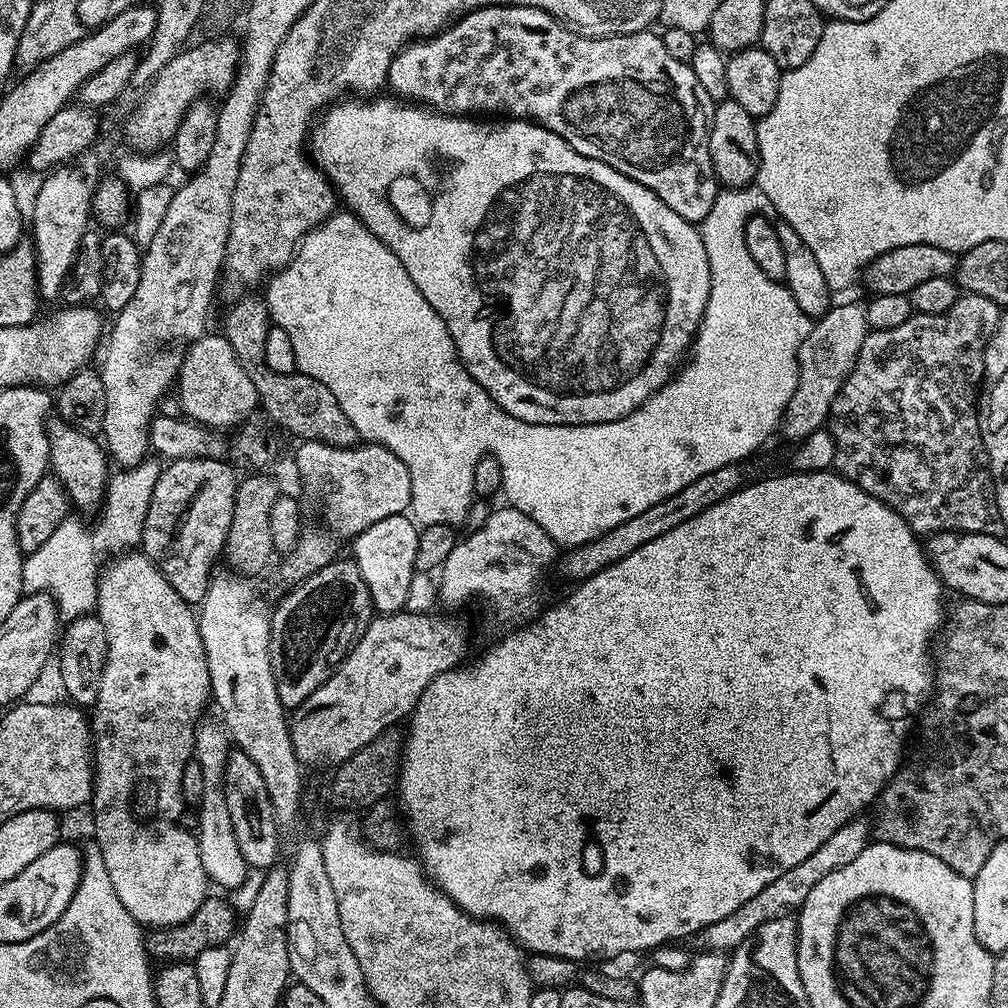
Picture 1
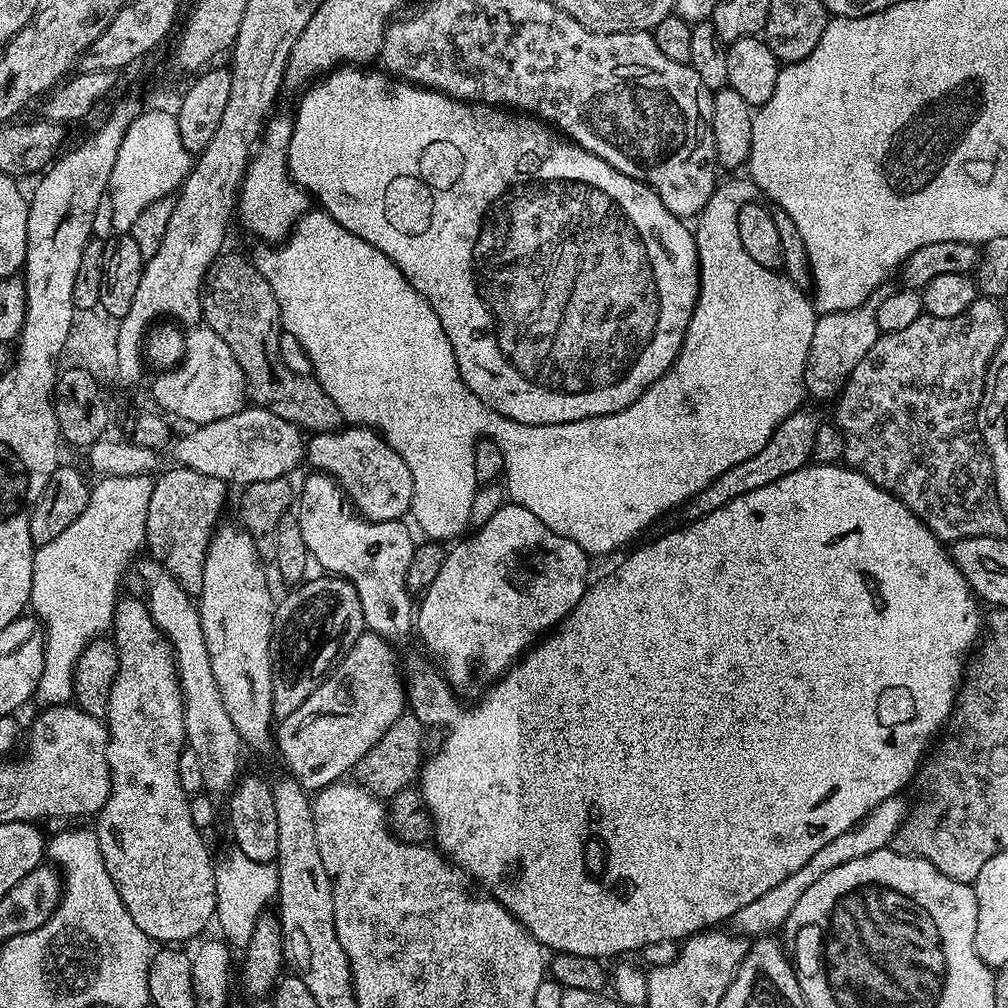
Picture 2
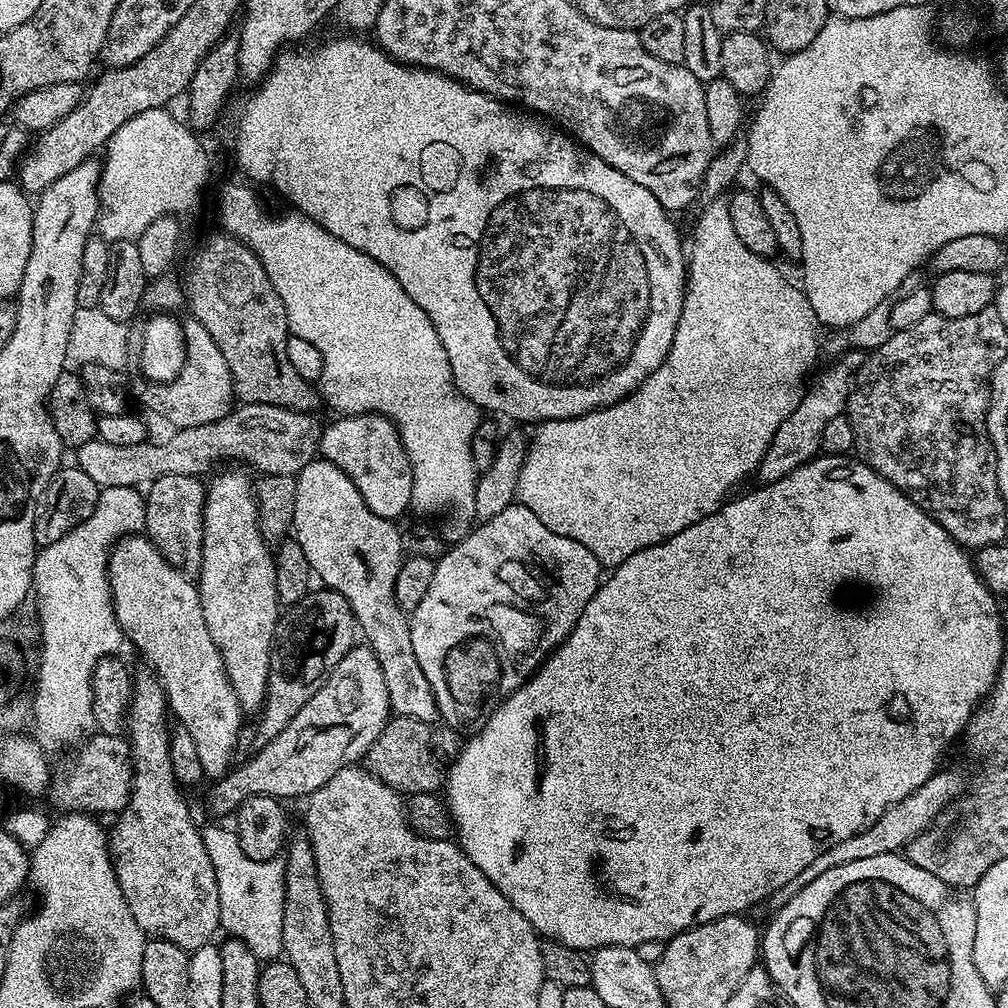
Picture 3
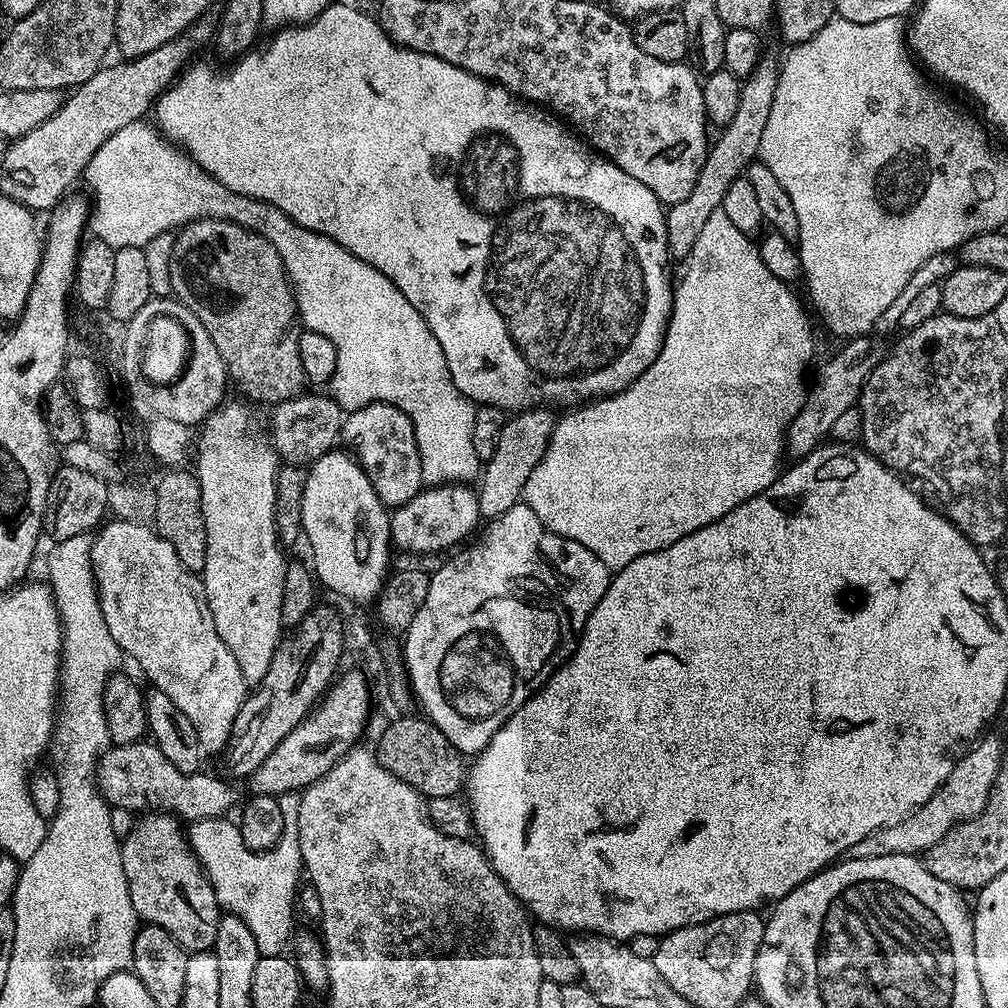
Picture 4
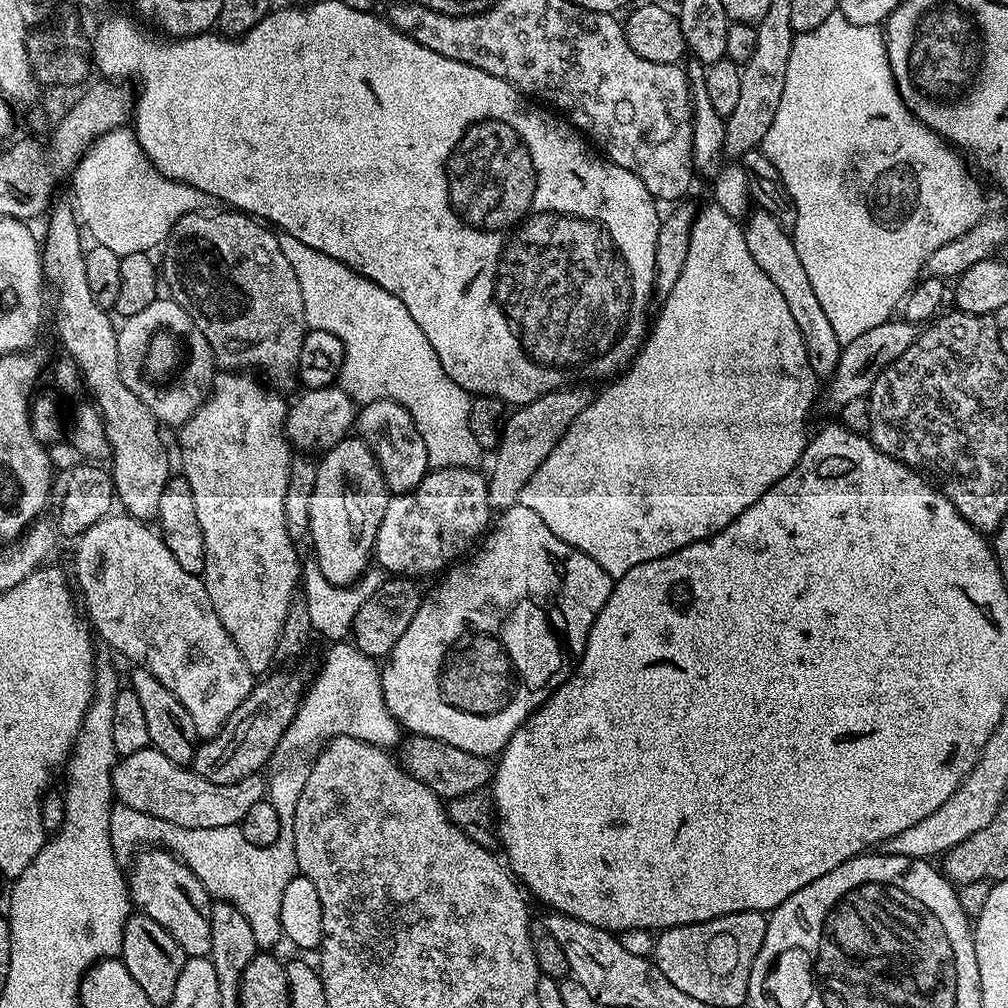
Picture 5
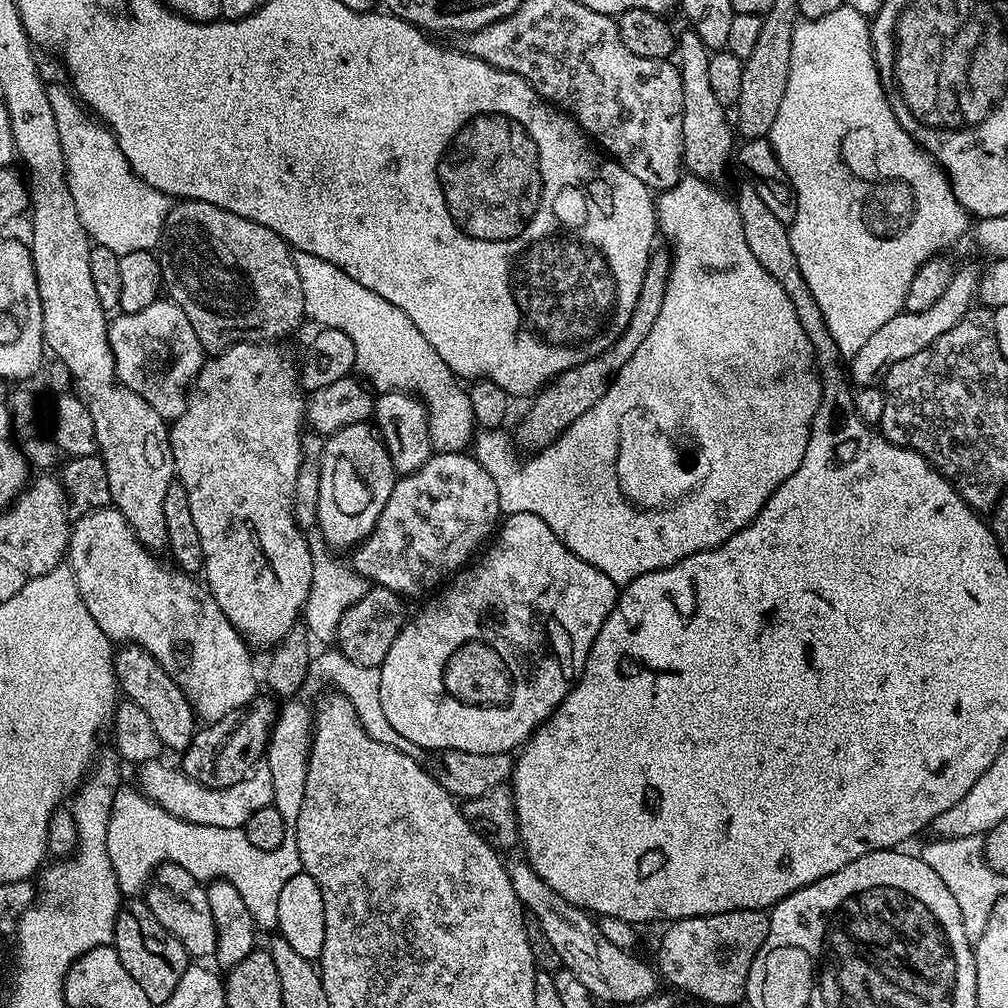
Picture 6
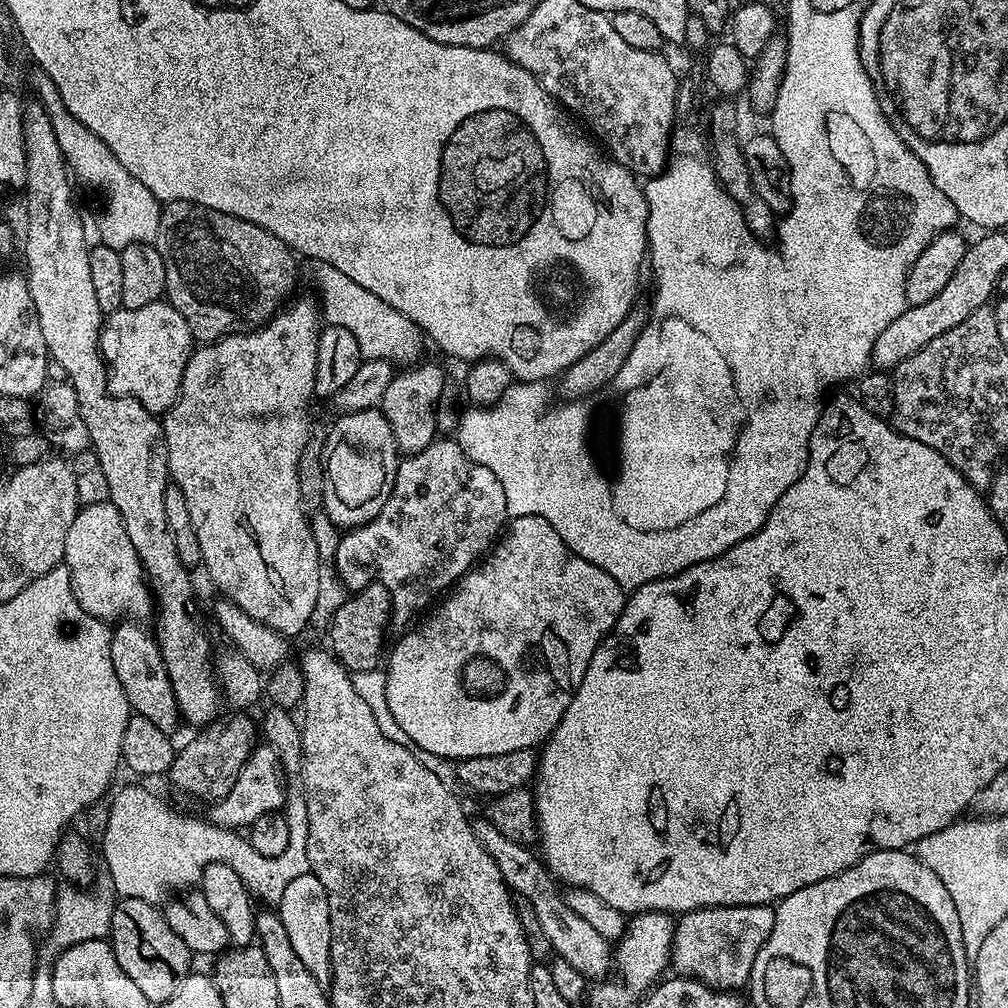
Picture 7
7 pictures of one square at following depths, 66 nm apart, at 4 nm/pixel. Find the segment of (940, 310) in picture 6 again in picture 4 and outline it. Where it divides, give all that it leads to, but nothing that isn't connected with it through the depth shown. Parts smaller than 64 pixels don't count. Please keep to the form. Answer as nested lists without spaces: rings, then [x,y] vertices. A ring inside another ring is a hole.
[[[865,334],[854,336],[847,341],[845,348],[840,348],[820,369],[816,372],[816,381],[811,381],[807,389],[802,410],[790,422],[788,435],[784,437],[784,447],[787,455],[793,461],[803,460],[811,454],[815,448],[825,443],[826,438],[831,437],[834,421],[851,408],[857,407],[860,399],[860,392],[864,384],[870,378],[870,374],[884,360],[886,355],[886,344],[876,334]]]

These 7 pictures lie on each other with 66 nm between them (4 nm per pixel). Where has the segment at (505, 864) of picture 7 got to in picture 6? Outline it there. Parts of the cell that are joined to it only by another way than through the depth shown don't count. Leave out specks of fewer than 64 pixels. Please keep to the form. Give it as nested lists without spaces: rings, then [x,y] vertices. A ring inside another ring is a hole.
[[[519,858],[513,864],[507,865],[508,877],[510,878],[510,886],[514,886],[514,894],[518,894],[521,904],[524,905],[527,915],[538,918],[538,922],[542,922],[542,934],[546,934],[550,946],[554,946],[554,950],[558,954],[561,965],[571,970],[582,983],[586,986],[586,990],[590,990],[590,994],[597,1001],[605,1000],[608,1004],[632,1004],[639,1006],[642,1001],[650,1000],[657,995],[659,984],[662,984],[661,977],[658,975],[657,969],[651,963],[648,964],[644,960],[639,960],[636,954],[622,950],[618,946],[613,946],[600,929],[599,923],[583,908],[574,906],[570,902],[566,902],[566,898],[562,898],[554,890],[550,890],[550,886],[546,886],[546,882],[542,882],[542,878],[538,878],[538,874],[534,874],[534,870],[529,866],[527,859]]]

